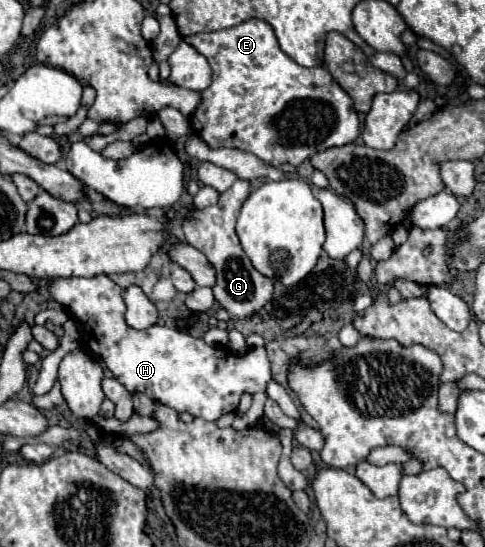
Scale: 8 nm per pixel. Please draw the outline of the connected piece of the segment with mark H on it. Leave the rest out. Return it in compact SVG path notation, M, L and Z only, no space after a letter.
M97 275L89 279L69 277L69 279L51 279L49 285L51 297L61 303L81 325L81 347L89 351L95 359L99 359L113 377L129 391L129 393L145 393L147 397L175 409L177 413L185 411L193 417L201 417L205 421L217 421L225 413L233 413L239 405L243 393L265 393L267 383L271 381L271 365L265 353L265 347L253 347L245 355L231 353L229 349L211 347L199 337L191 337L183 331L165 327L165 325L151 325L149 329L137 331L125 323L125 303L123 303L123 289L113 283L107 275Z

